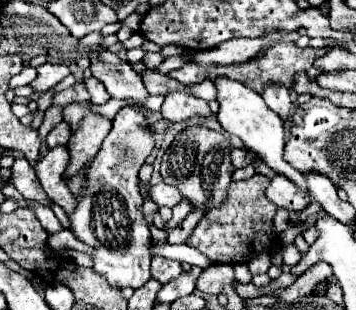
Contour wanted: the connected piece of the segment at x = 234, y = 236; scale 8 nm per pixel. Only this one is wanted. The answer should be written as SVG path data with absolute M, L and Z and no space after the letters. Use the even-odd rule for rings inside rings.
M255 174L249 180L231 182L227 202L219 210L211 210L207 218L201 218L197 228L191 234L191 240L187 240L189 246L203 252L213 264L247 264L261 252L271 252L277 248L277 238L271 240L273 230L273 216L277 212L277 206L273 202L267 202L265 188L269 178L263 174Z

